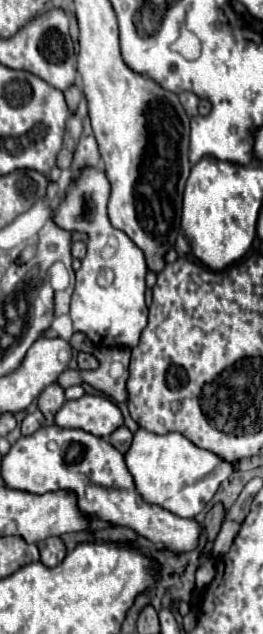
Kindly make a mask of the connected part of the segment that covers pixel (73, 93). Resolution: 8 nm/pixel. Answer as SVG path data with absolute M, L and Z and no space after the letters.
M72 85L64 91L64 97L66 97L66 103L68 103L70 111L76 111L78 103L80 103L80 97L82 97L82 91L78 89L78 85Z

